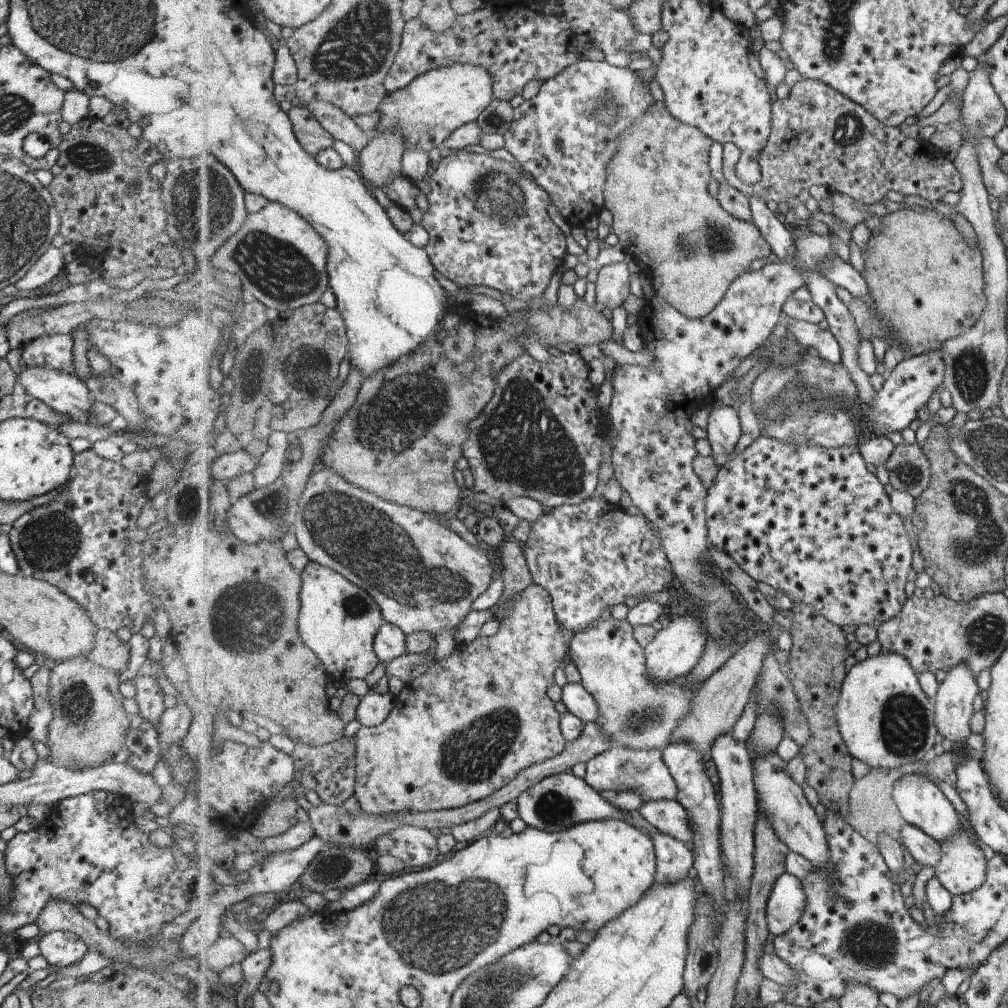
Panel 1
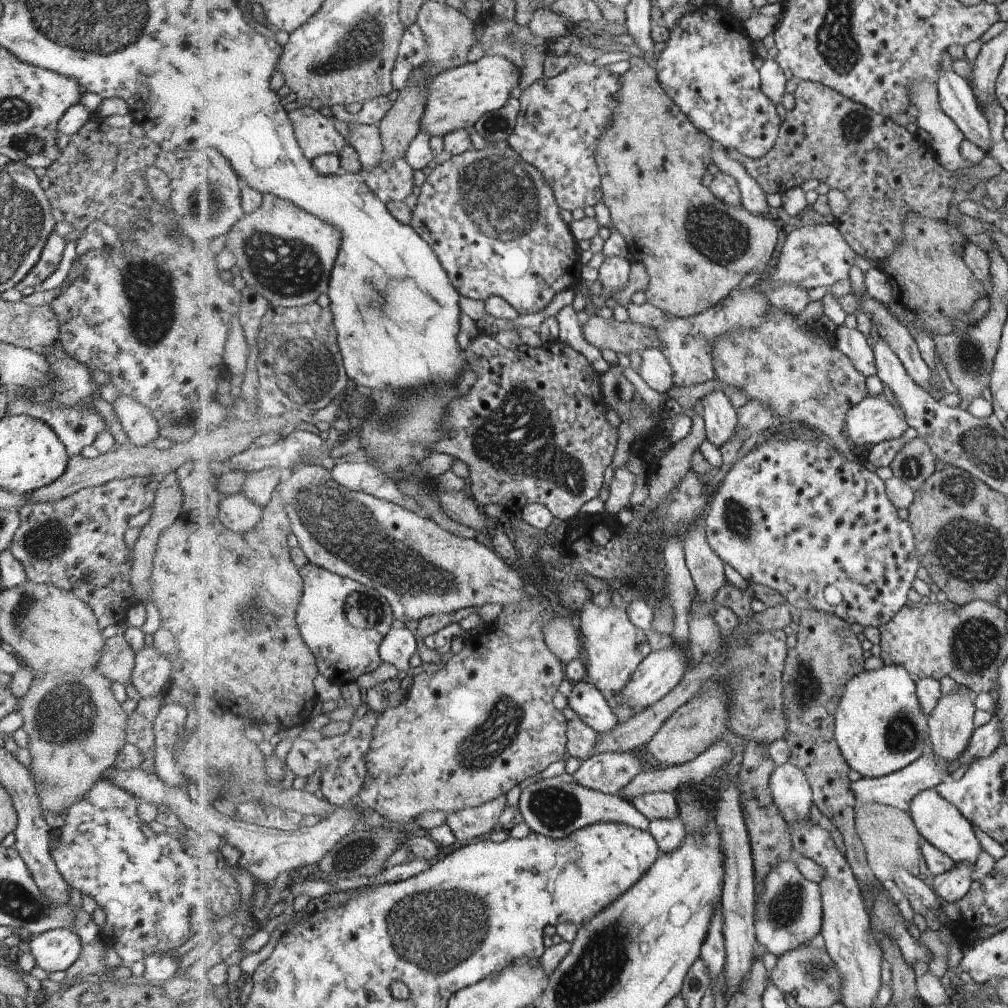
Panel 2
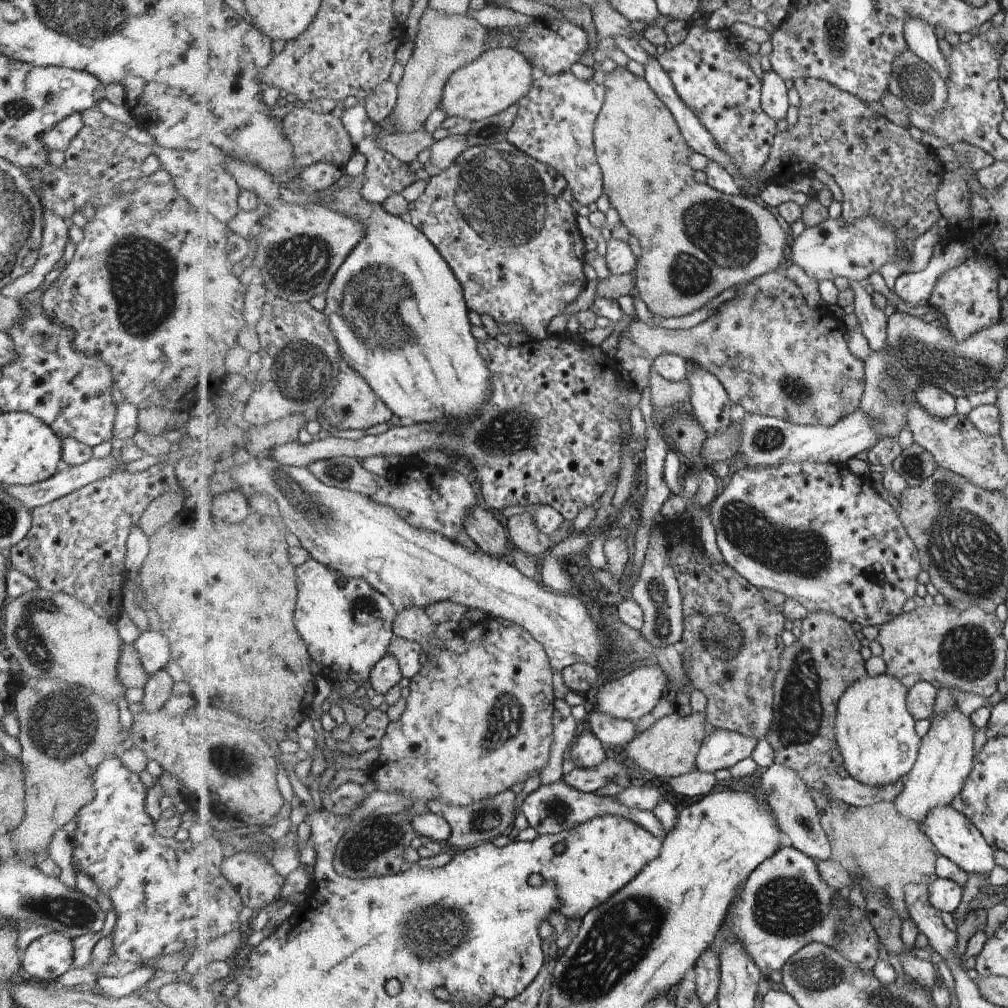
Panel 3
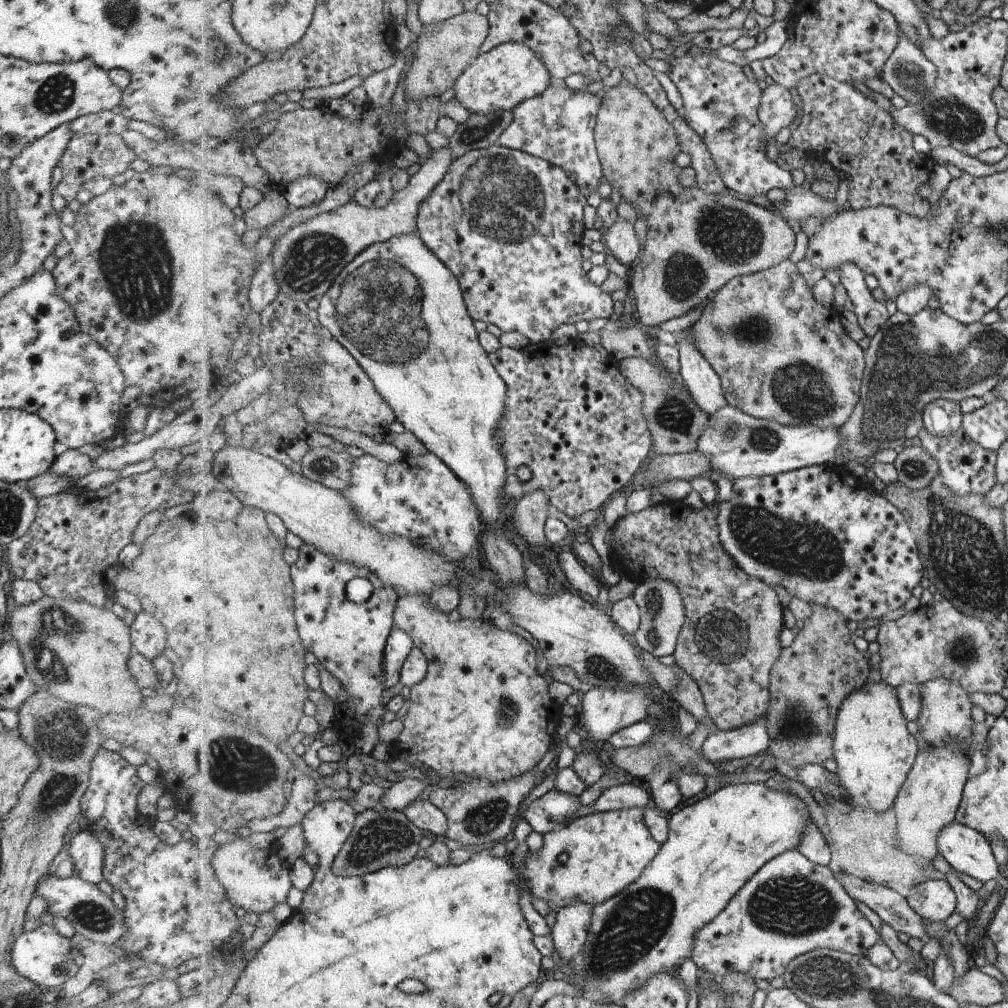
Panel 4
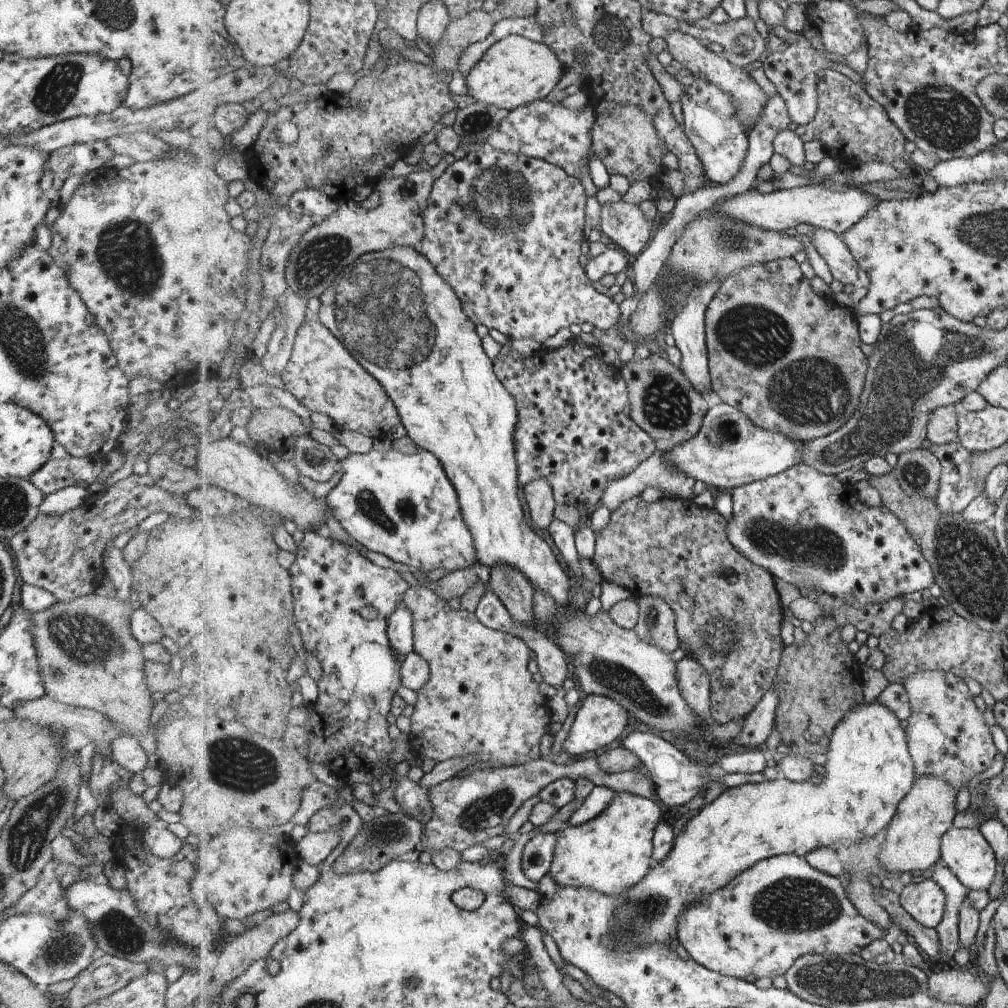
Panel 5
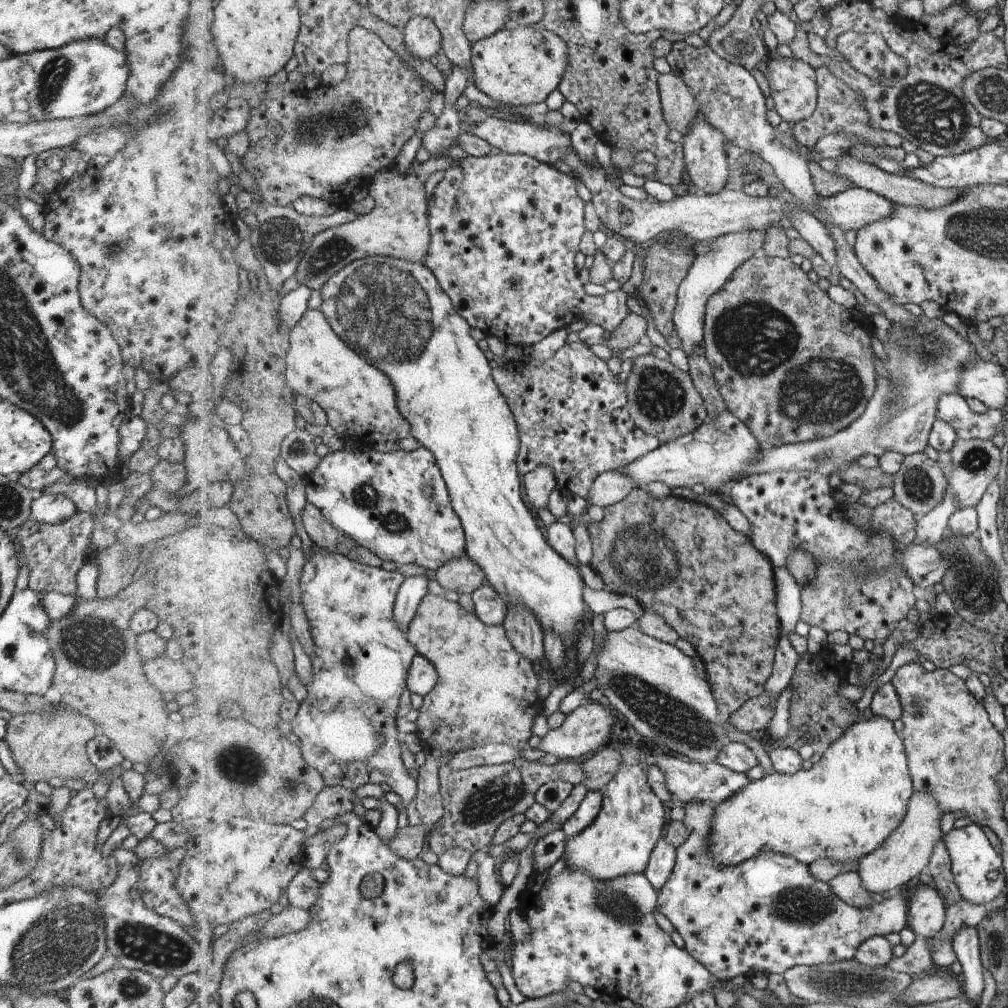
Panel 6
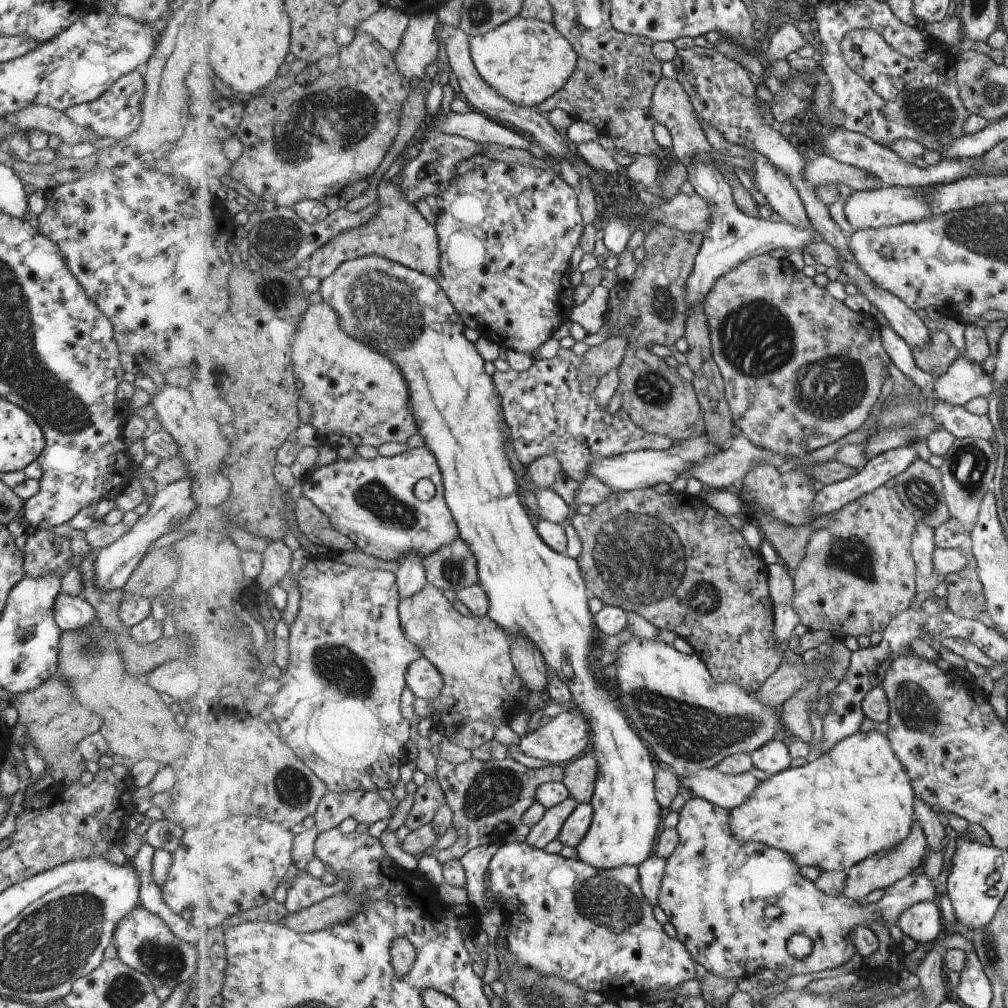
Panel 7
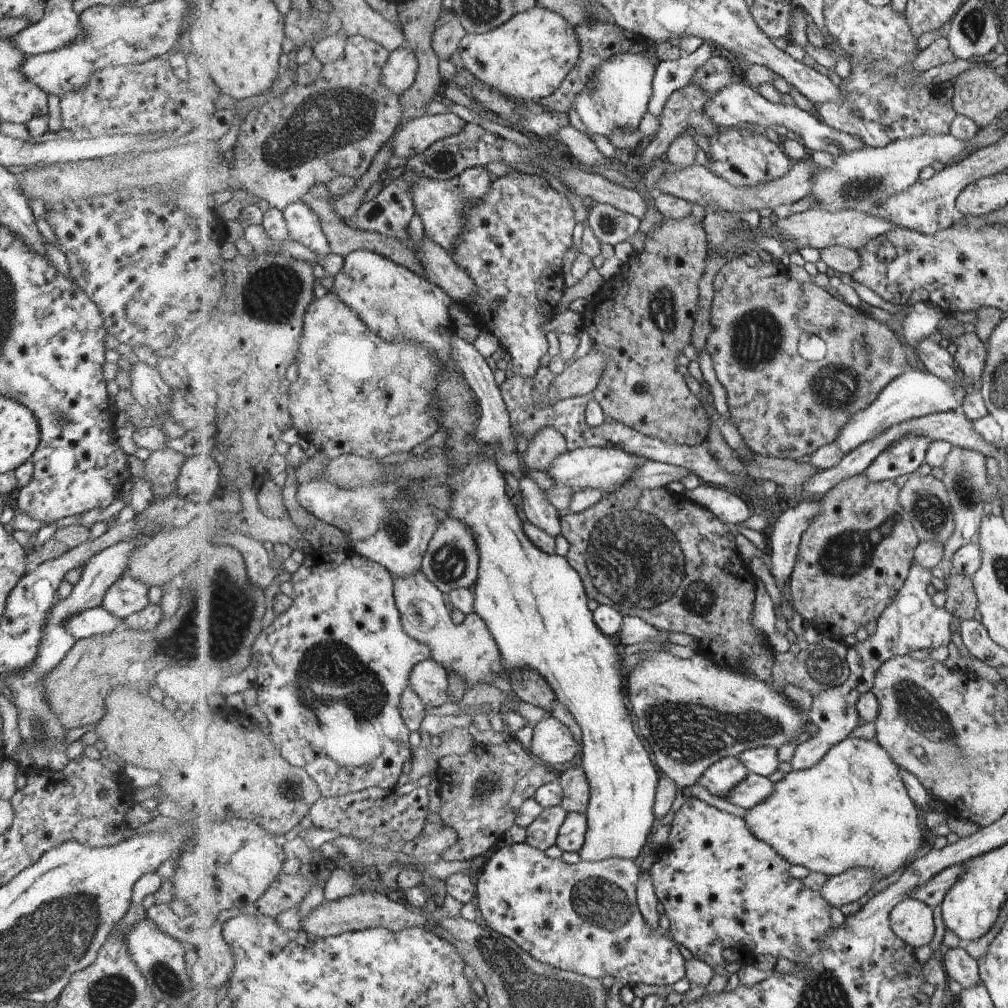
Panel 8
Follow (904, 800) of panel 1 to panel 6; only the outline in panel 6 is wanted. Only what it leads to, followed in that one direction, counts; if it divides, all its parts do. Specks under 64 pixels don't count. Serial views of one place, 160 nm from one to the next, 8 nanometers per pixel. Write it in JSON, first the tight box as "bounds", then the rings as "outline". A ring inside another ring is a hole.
{"bounds":[941,823,1007,907],"outline":[[[972,823],[958,828],[953,827],[943,835],[941,841],[945,842],[949,849],[955,880],[965,901],[990,907],[991,902],[999,894],[1007,894],[1004,858],[999,856],[997,850],[991,846],[991,842],[989,842],[987,834],[983,832],[981,825]]]}

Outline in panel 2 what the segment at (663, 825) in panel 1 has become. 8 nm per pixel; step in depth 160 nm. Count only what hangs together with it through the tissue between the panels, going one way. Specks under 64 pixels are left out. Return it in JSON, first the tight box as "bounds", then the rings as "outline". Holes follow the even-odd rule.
{"bounds":[633,791,679,821],"outline":[[[655,791],[639,795],[633,804],[650,821],[679,817],[679,806],[677,806],[677,800],[671,791]]]}

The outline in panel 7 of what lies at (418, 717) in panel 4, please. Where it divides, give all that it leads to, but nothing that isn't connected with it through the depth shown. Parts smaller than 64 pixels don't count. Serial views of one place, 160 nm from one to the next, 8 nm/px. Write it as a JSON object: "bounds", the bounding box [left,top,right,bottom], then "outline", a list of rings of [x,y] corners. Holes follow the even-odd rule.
{"bounds":[400,584,527,731],"outline":[[[428,584],[419,594],[400,601],[400,616],[406,637],[422,650],[423,656],[427,657],[444,676],[445,690],[438,699],[431,701],[434,706],[431,720],[436,724],[438,731],[443,726],[470,725],[475,720],[485,720],[498,728],[502,724],[507,725],[514,715],[525,710],[526,704],[521,701],[519,694],[521,690],[527,690],[526,682],[514,664],[510,651],[511,638],[489,615],[478,617],[461,614],[454,603],[445,598],[440,588]]]}

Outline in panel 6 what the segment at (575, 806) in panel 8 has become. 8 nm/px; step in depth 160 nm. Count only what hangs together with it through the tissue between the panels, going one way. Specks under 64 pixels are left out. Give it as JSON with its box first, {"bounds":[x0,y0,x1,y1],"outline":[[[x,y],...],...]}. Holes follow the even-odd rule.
{"bounds":[583,744,622,791],"outline":[[[607,744],[606,748],[601,748],[583,762],[583,770],[587,775],[583,783],[590,791],[605,791],[619,772],[622,761],[622,754]]]}

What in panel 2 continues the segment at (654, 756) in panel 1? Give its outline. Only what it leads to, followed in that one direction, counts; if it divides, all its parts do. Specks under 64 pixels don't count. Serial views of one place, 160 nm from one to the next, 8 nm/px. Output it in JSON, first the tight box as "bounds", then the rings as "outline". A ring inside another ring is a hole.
{"bounds":[574,751,643,794],"outline":[[[632,751],[597,753],[583,760],[574,774],[584,786],[604,793],[619,794],[637,775],[643,774],[643,762]]]}

